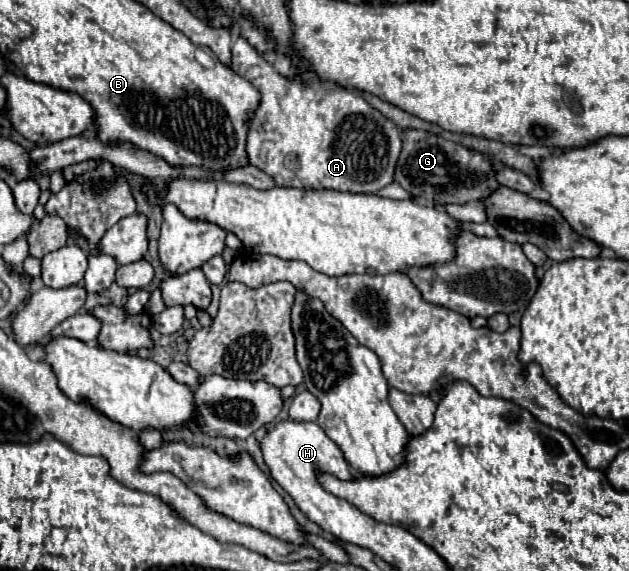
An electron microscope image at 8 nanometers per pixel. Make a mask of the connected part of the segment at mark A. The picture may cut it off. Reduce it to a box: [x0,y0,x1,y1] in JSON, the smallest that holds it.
[231,39,401,193]

